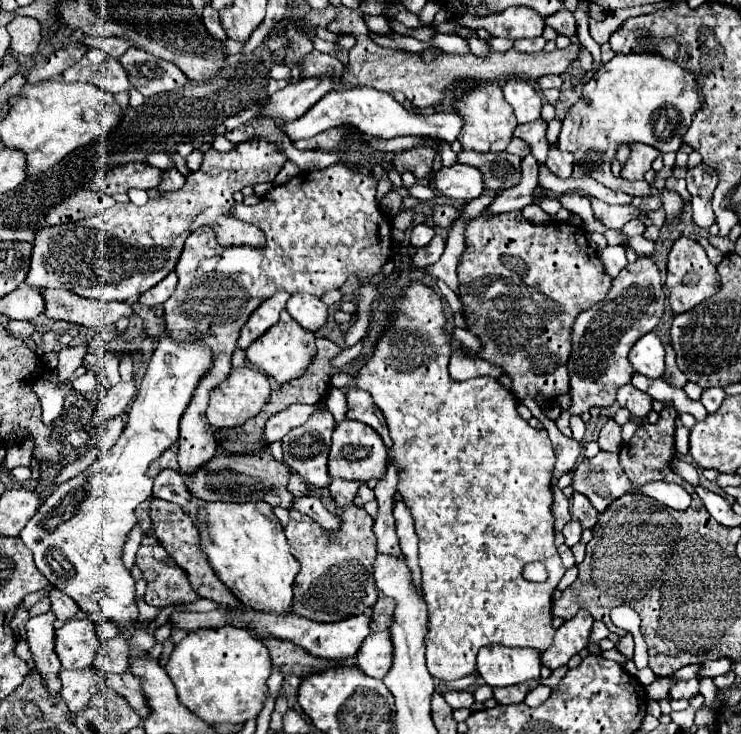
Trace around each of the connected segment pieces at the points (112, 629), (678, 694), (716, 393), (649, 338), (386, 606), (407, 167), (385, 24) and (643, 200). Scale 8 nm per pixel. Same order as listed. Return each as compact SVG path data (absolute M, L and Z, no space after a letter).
M111 621L101 623L97 629L99 629L99 639L101 639L101 643L107 643L109 639L113 639L113 637L117 635L117 627L115 627L115 623L111 623Z
M689 679L689 681L679 681L671 689L671 699L691 699L699 693L699 679Z
M705 389L703 395L701 395L701 403L705 405L707 413L715 413L721 407L723 399L725 399L725 391L723 389Z
M651 331L643 335L631 349L629 361L637 373L645 377L663 377L665 373L665 347L661 339Z
M379 595L377 603L371 607L371 633L385 631L391 625L391 611L393 611L393 599L387 599L385 595Z
M415 147L415 149L409 149L409 151L395 153L391 165L395 167L397 173L411 171L411 173L415 173L415 177L423 179L431 171L433 157L435 157L435 151L431 147Z
M365 15L365 24L371 33L385 35L385 37L391 35L391 27L385 15Z
M633 197L631 205L639 211L649 211L649 209L659 209L661 207L657 197Z

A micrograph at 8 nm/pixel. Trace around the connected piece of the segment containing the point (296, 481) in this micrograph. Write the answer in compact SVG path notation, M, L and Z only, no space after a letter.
M295 473L291 475L287 489L289 489L289 491L295 495L295 497L301 497L301 495L309 495L309 487L307 487L305 479L303 479L303 477L299 477L299 475L295 475Z

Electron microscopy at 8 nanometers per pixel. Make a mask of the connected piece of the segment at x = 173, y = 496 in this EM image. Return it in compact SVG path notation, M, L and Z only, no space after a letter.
M163 469L157 477L155 477L155 483L153 483L153 495L159 497L159 499L167 499L167 501L173 501L177 505L185 505L191 497L189 489L185 487L183 483L183 477L179 475L179 471L173 471L173 469Z

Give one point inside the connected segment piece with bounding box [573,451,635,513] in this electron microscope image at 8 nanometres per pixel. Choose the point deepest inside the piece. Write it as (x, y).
(604, 480)

